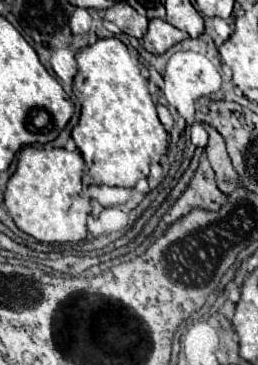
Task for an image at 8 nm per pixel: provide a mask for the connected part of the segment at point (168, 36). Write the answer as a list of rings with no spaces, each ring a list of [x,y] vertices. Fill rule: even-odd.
[[[150,19],[150,25],[148,25],[148,31],[146,35],[142,37],[142,45],[148,53],[152,55],[162,55],[166,53],[172,45],[180,43],[182,39],[186,39],[188,33],[172,27],[170,23],[162,21],[162,19]]]

